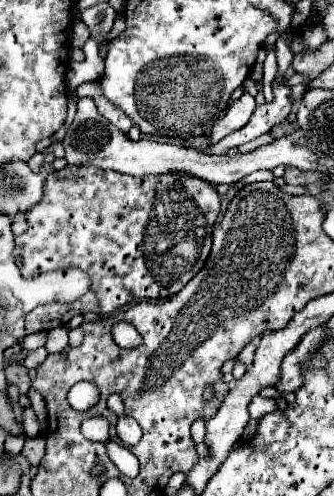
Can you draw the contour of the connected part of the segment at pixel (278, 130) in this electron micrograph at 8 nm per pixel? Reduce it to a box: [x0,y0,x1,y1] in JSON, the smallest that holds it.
[271,122,297,138]

